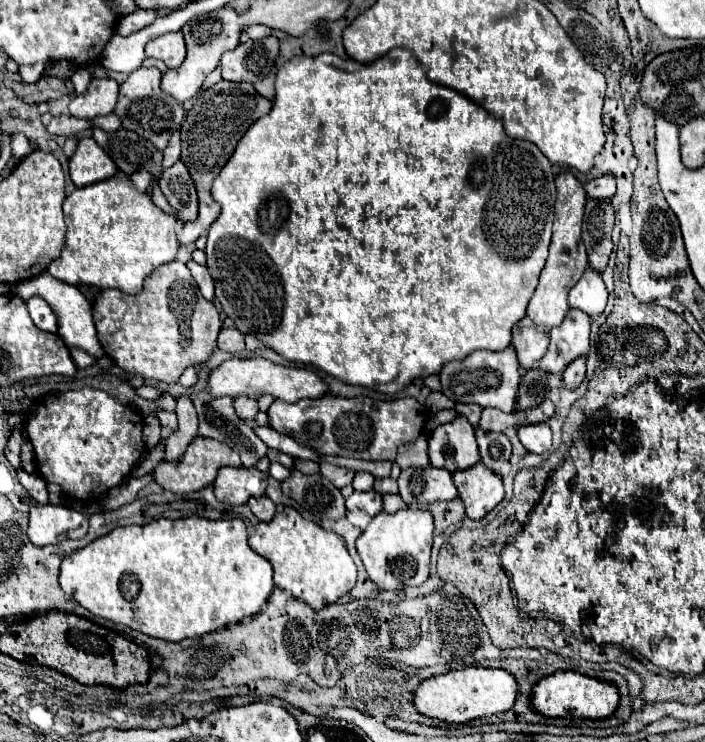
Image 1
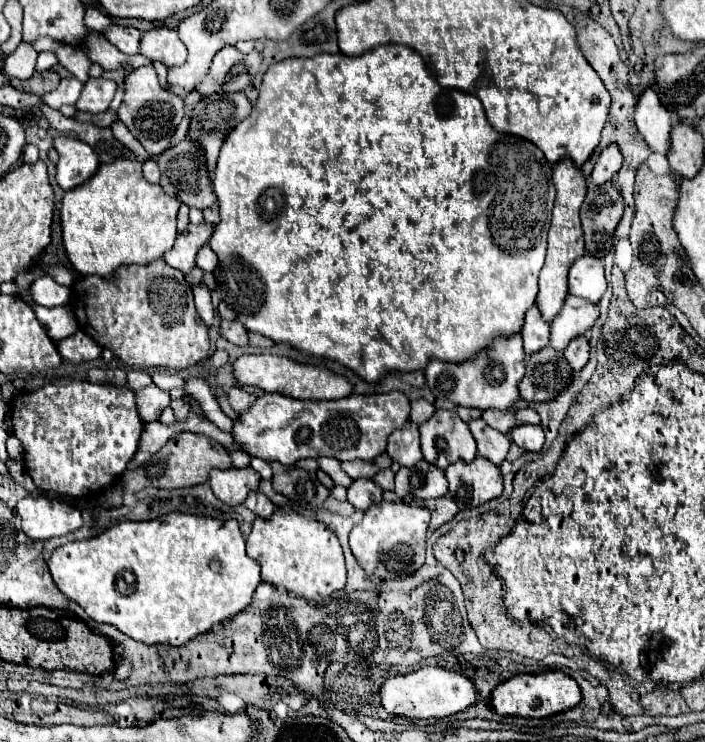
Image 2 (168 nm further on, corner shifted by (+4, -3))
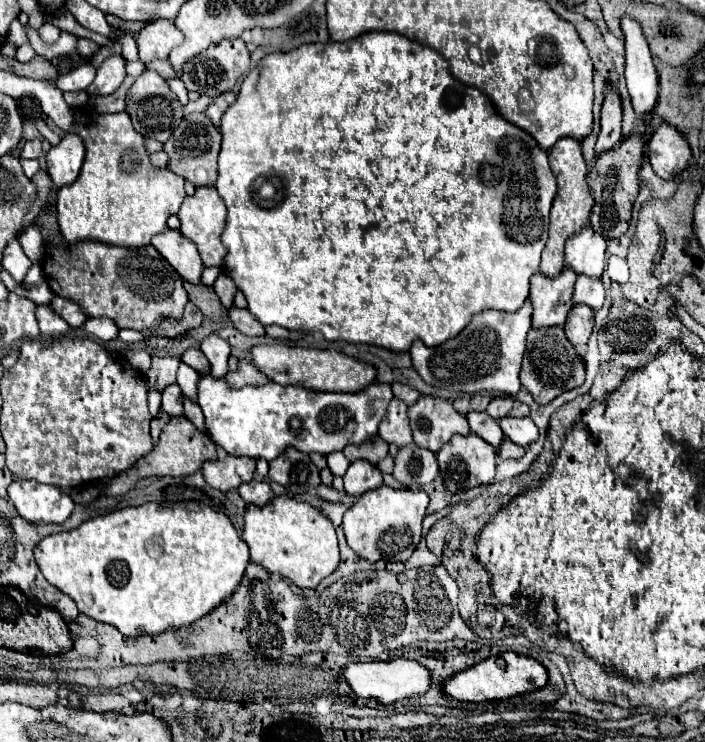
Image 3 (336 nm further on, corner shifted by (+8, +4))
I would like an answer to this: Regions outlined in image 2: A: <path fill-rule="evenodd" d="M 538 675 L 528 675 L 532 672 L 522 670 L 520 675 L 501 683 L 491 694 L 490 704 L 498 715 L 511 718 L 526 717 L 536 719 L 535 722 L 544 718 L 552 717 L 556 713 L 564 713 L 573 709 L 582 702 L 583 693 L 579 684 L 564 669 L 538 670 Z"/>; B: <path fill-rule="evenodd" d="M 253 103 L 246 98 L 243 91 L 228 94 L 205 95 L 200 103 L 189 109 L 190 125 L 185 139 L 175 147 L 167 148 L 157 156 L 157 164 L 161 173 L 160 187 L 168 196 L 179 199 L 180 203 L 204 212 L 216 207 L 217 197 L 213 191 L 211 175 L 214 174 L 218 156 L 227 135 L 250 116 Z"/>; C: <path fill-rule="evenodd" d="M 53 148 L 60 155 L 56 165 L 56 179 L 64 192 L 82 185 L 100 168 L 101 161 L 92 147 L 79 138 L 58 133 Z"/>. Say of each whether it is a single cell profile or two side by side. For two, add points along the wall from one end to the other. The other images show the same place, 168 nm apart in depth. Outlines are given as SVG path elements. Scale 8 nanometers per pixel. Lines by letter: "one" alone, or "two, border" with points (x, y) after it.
A: one
B: two, border (185, 139), (190, 139), (200, 147), (204, 155), (205, 167), (210, 176)
C: one

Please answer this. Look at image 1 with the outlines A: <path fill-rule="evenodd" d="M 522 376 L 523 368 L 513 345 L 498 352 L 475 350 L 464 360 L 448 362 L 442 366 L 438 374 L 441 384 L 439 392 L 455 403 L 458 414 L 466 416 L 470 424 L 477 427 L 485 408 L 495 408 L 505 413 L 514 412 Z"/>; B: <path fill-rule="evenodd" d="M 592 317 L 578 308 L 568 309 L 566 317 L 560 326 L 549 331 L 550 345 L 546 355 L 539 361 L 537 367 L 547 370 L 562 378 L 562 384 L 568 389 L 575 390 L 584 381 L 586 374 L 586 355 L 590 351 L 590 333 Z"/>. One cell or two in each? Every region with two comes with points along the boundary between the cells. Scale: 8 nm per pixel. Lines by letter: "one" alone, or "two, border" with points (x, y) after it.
A: two, border (455, 403), (473, 402), (482, 409)
B: two, border (585, 357), (580, 355), (575, 358), (560, 375)

